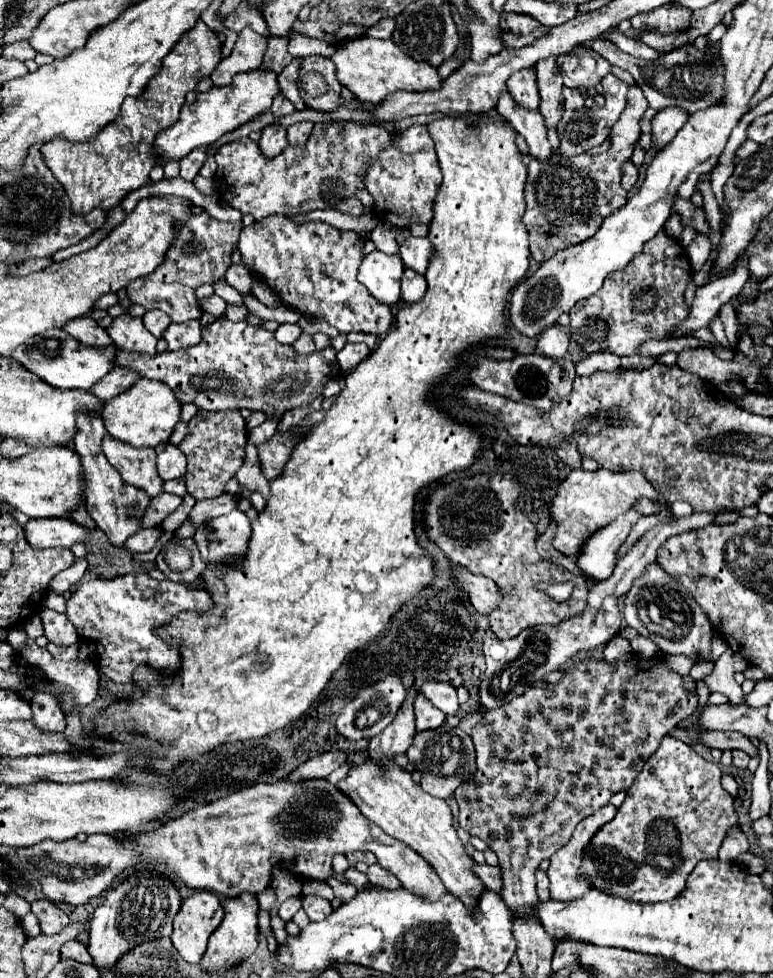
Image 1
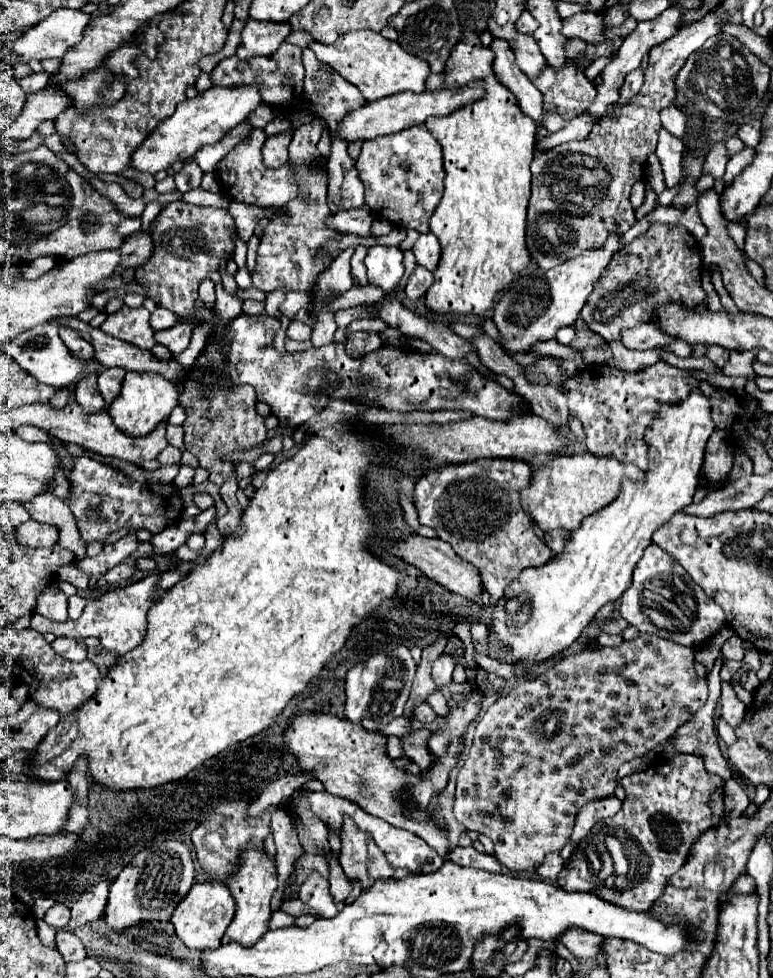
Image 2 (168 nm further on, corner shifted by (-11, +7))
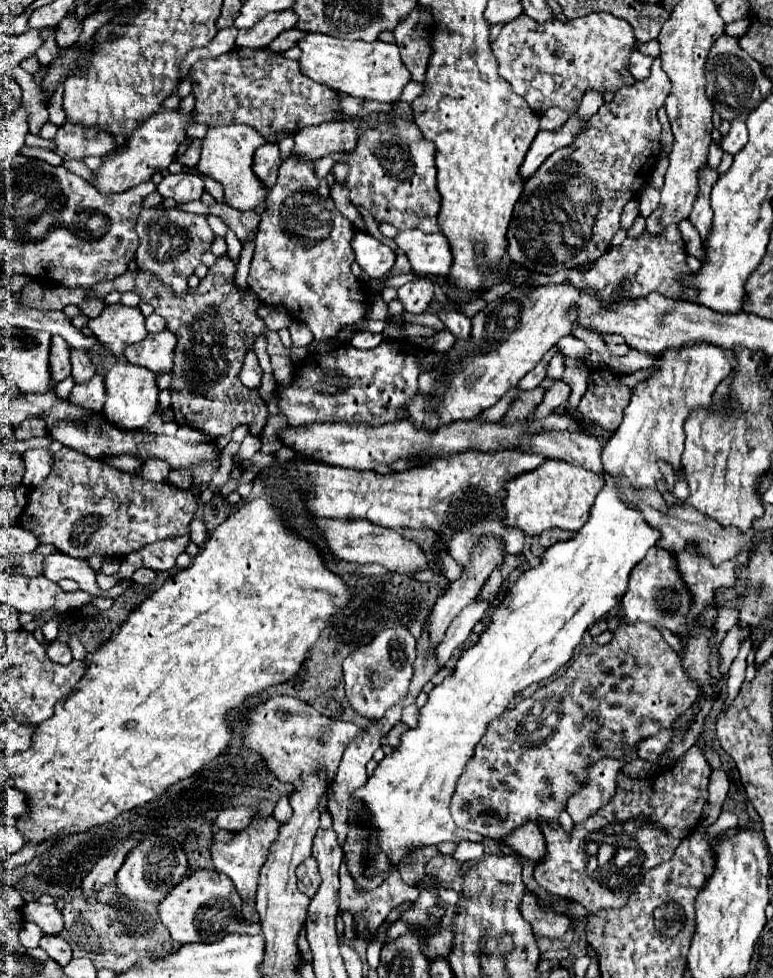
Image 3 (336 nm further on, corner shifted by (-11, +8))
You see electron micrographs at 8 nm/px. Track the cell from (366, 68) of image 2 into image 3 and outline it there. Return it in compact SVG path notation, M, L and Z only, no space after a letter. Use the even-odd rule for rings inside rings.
M315 33L303 37L297 45L303 51L303 57L299 59L303 75L357 99L375 99L375 101L393 103L399 99L403 87L411 81L411 71L401 61L395 43L383 43L379 39L373 43L361 39L345 41L331 35Z

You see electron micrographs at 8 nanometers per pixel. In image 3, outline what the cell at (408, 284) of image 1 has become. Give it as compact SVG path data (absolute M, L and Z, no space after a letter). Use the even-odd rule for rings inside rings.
M421 275L415 281L409 281L403 287L399 287L399 299L403 303L403 309L409 313L423 313L433 295L435 295L433 281Z

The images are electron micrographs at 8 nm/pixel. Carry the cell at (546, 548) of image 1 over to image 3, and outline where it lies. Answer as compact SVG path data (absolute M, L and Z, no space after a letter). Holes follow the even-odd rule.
M547 529L547 531L543 531L543 533L539 535L539 539L541 539L541 545L543 545L543 547L551 547L553 543L567 539L569 535L571 535L571 531L563 531L563 529Z

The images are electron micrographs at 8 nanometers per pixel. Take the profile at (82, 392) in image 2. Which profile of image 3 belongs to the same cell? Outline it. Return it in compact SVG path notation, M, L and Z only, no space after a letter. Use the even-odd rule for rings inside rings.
M73 349L71 355L73 355L71 357L71 365L73 365L73 379L75 379L75 383L89 381L95 375L95 365L93 365L89 353L83 351L83 349Z

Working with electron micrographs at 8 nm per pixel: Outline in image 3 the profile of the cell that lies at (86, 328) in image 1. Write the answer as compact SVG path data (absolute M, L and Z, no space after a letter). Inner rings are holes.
M53 337L51 339L51 375L55 381L51 387L55 387L59 381L71 377L71 347L63 337Z

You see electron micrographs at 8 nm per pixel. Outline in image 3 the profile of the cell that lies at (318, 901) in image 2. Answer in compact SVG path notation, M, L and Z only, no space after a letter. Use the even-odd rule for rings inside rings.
M305 861L303 865L299 865L297 869L297 885L299 889L307 895L307 897L313 897L321 885L321 877L319 877L319 871L315 869L315 865L309 861Z

